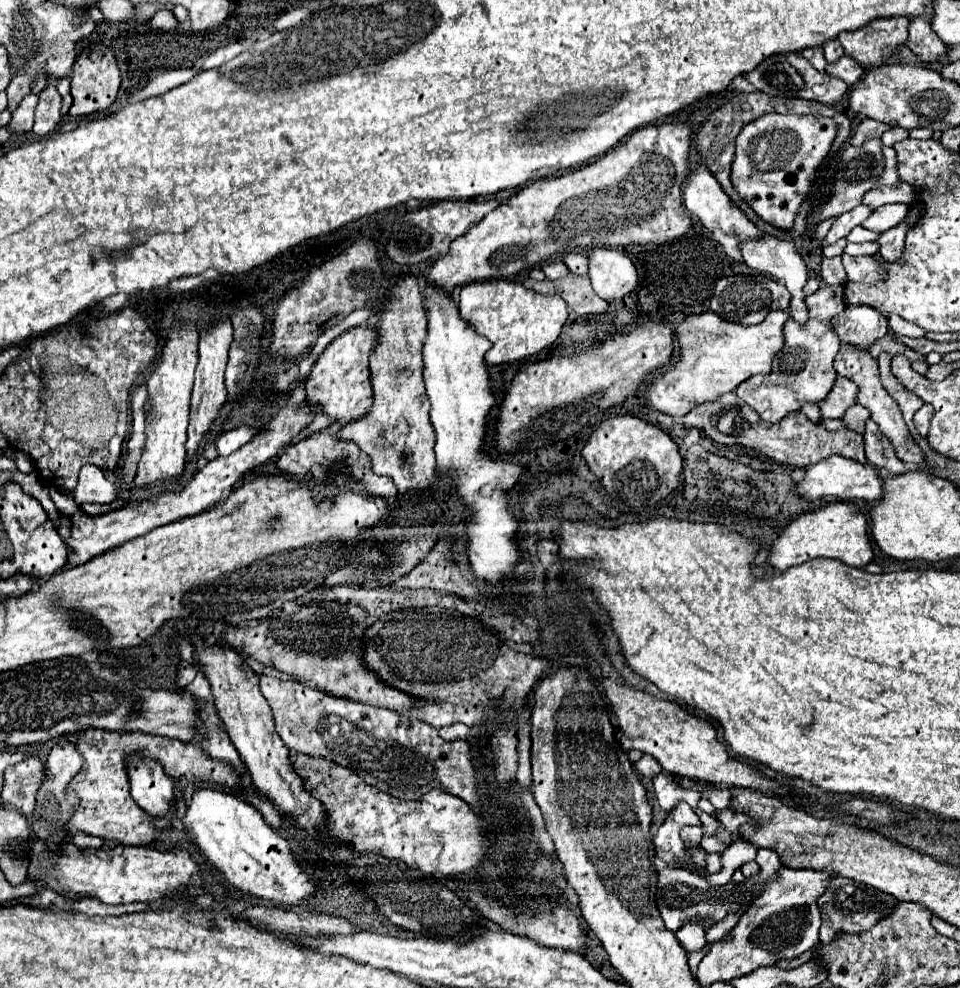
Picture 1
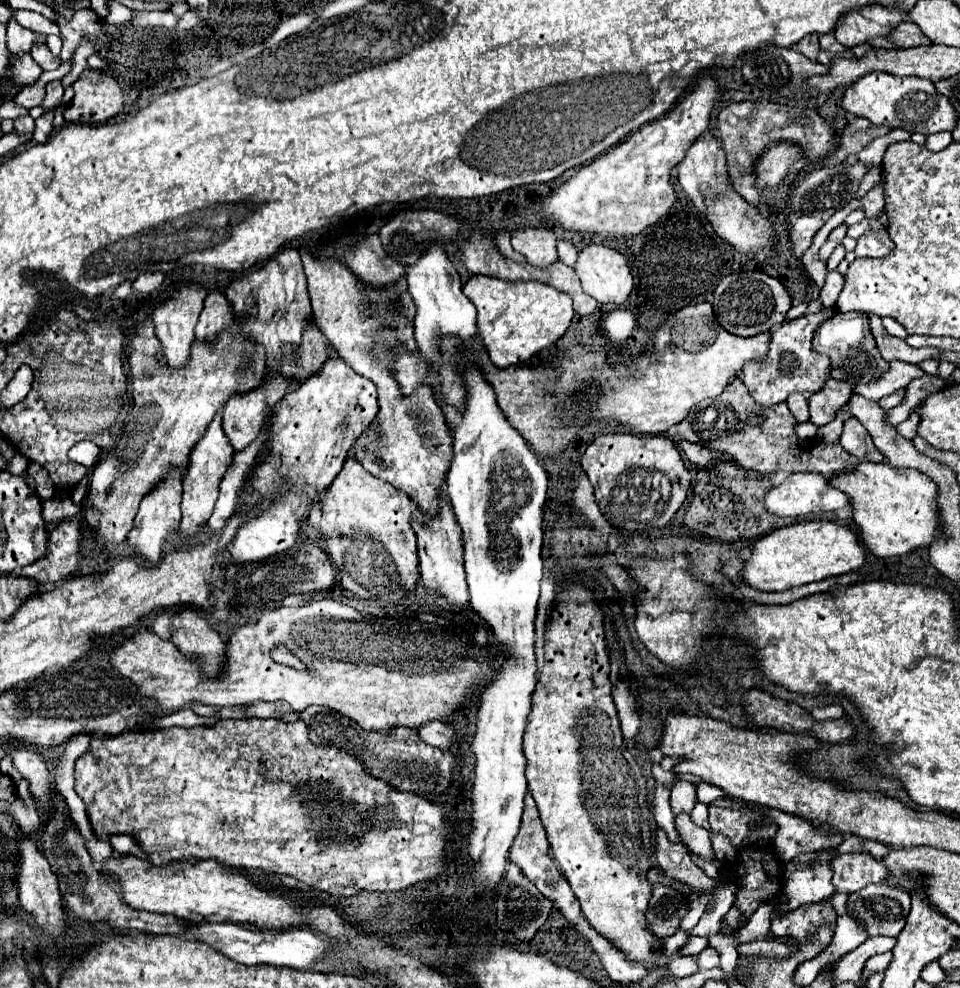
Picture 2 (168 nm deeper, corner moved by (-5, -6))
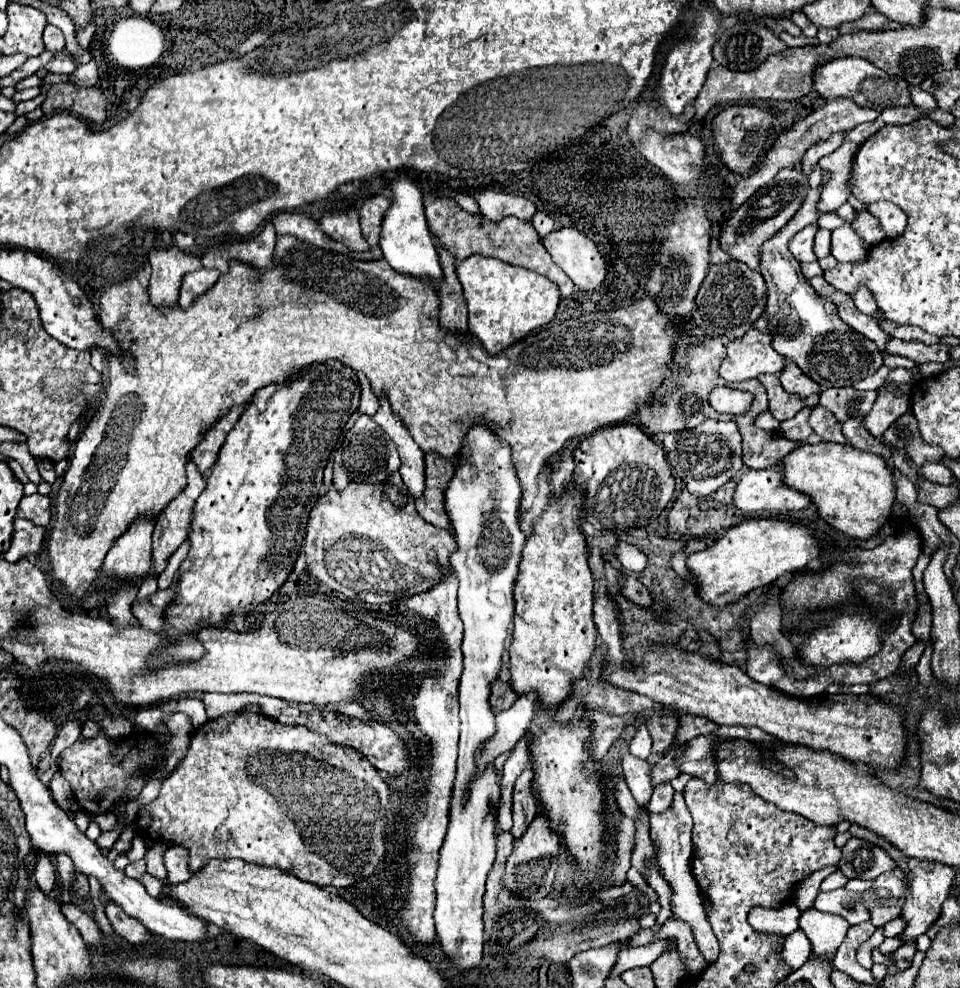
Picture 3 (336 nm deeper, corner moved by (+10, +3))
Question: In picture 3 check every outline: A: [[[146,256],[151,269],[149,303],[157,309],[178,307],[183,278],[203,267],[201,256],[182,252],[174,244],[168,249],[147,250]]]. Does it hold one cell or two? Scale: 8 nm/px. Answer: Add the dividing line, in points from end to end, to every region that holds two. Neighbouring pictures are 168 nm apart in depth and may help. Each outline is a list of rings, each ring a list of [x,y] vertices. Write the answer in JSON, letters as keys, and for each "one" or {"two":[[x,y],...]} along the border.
{"A":"one"}

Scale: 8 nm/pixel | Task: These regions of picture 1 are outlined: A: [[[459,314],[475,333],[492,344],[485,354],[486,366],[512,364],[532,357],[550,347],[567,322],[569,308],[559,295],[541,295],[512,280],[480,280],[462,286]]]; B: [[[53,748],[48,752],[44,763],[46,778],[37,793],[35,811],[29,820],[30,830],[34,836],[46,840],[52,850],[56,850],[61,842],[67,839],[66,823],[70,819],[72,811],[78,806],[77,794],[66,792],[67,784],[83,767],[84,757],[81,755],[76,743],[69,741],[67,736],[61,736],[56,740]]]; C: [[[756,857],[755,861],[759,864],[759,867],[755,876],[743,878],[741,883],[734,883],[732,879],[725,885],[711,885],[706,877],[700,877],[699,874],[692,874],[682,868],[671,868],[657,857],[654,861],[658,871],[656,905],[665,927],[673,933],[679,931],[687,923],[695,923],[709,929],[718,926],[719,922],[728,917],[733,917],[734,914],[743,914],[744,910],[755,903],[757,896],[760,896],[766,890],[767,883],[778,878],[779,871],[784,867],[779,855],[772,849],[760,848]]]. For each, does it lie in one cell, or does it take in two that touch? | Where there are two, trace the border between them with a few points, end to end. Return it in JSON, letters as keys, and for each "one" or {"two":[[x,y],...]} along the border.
{"A":"one","B":"one","C":"one"}

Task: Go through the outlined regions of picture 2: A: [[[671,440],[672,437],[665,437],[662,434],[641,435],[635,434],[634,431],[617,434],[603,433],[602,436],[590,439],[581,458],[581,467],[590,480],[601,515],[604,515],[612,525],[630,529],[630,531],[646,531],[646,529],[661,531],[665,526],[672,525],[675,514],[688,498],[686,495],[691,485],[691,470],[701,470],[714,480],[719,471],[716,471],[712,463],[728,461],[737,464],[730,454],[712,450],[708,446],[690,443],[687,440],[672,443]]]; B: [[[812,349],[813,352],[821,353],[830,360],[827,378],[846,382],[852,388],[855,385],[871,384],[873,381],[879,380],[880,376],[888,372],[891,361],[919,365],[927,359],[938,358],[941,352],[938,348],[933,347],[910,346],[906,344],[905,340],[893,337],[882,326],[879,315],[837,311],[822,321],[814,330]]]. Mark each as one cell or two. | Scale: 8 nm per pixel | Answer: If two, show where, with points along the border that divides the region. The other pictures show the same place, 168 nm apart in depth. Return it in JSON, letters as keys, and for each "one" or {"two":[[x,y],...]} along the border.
{"A":{"two":[[678,443],[677,447],[682,459],[692,469]]},"B":{"two":[[867,314],[869,331],[879,353],[888,362]]}}

